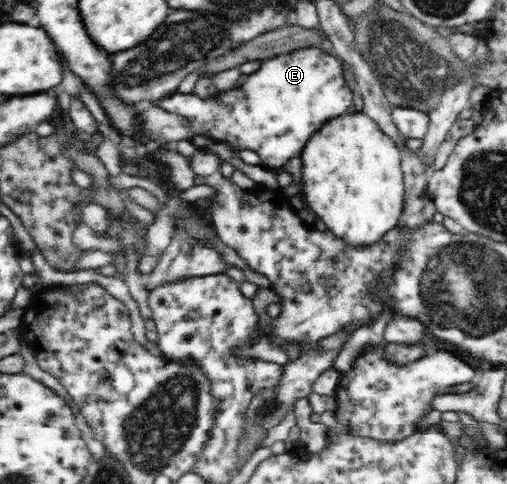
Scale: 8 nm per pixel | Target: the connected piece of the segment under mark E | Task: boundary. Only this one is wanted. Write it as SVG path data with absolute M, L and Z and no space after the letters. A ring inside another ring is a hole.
M317 47L300 48L278 54L263 60L254 73L241 74L235 84L226 91L216 91L213 95L200 98L197 94L175 91L169 98L155 103L166 113L180 115L193 127L196 140L210 138L216 142L228 143L239 150L252 150L260 156L261 166L268 169L284 168L292 159L300 157L306 142L318 127L331 118L342 115L352 105L354 93L345 78L345 61L336 54Z

